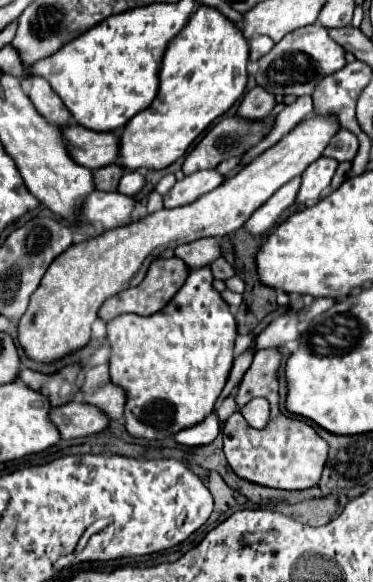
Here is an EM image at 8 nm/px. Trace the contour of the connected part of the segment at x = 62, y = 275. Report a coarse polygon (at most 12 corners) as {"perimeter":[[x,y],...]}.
{"perimeter":[[310,114],[196,202],[72,244],[18,322],[38,362],[82,348],[160,252],[238,230],[338,130]]}

